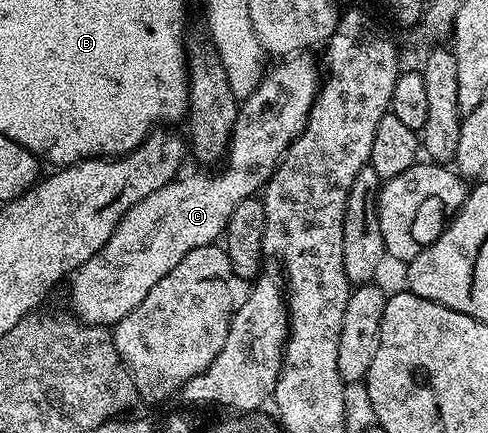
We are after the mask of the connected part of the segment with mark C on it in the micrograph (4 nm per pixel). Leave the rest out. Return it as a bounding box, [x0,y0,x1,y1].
[69,54,319,326]

